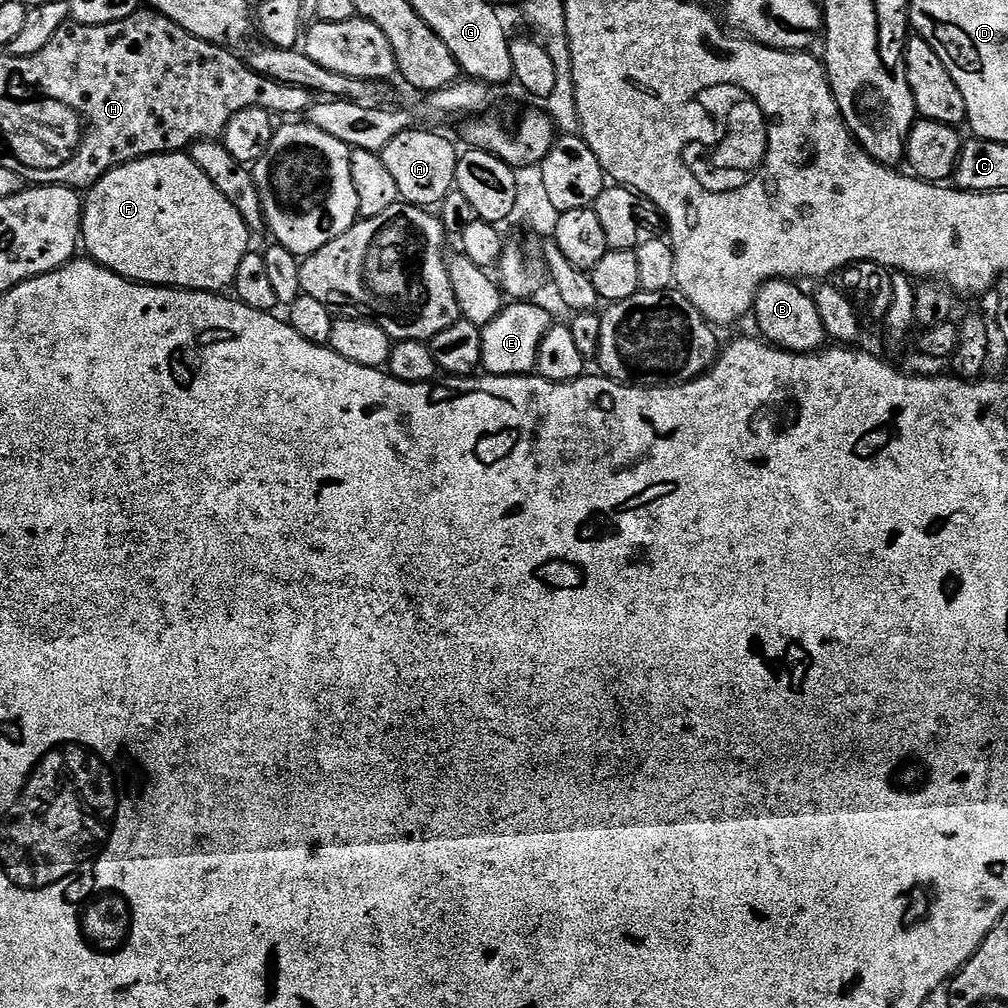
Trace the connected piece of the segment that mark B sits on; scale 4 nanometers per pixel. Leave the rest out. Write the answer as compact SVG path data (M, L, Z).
M773 278L765 281L756 291L756 300L752 304L751 315L756 316L760 327L759 335L769 344L785 348L788 352L816 350L825 343L826 333L822 318L818 318L818 306L811 295L799 288L799 283L788 278Z

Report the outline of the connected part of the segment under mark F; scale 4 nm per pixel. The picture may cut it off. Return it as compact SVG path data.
M183 151L161 152L159 156L144 156L140 160L132 160L129 164L120 164L117 168L112 168L99 182L87 189L86 199L82 204L83 251L85 248L88 251L85 253L97 264L101 264L102 267L108 268L122 278L135 280L137 284L159 284L166 288L194 288L198 292L223 293L227 289L224 287L227 284L229 287L235 281L238 274L238 262L242 262L242 258L250 250L248 236L250 236L250 229L246 226L242 214L238 214L238 210L230 206L230 202L226 202L226 194L222 194L222 190L218 190L218 186L210 182L208 175L198 170L191 155Z

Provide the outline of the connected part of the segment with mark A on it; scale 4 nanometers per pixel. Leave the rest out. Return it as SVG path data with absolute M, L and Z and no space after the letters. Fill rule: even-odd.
M413 126L396 138L390 138L390 142L386 142L378 155L382 162L386 162L386 171L393 176L398 186L400 200L405 204L431 209L439 206L448 191L456 187L456 167L460 152L446 137L420 127Z

